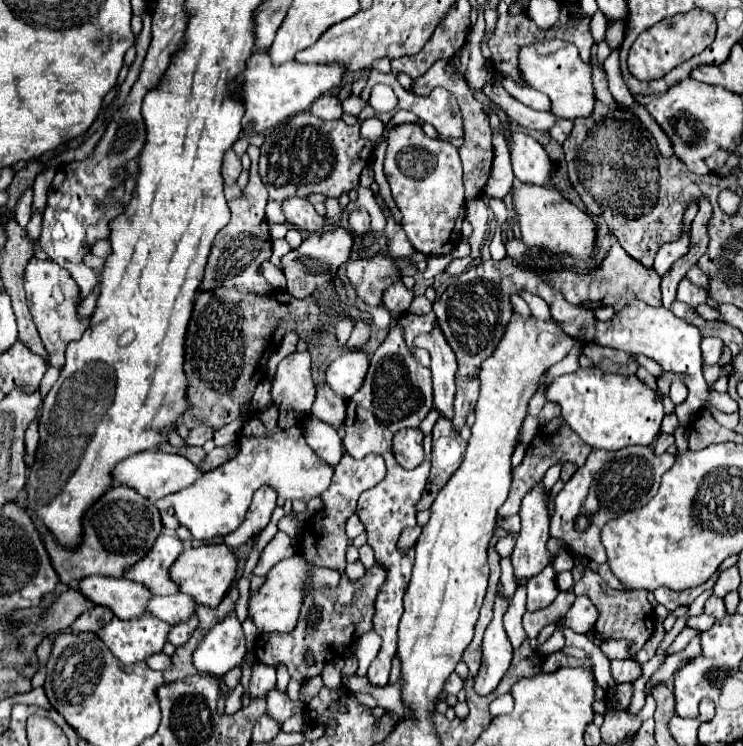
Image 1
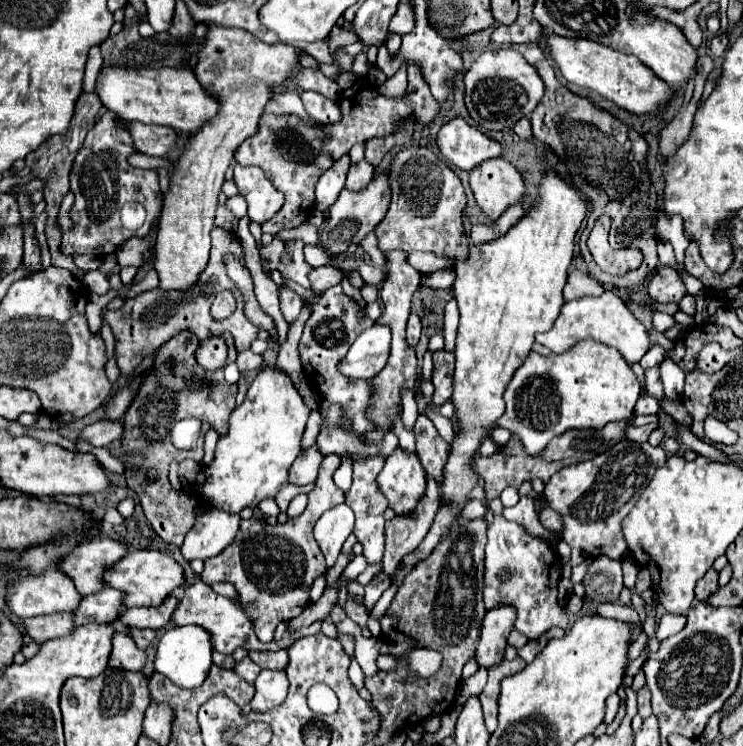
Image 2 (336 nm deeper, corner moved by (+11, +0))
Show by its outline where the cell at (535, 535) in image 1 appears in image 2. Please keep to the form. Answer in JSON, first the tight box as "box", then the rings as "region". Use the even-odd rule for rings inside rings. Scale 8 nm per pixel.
{"box":[477,604,517,668],"region":[[[499,604],[497,608],[487,610],[481,628],[481,640],[477,646],[477,662],[479,666],[491,668],[503,660],[507,636],[513,630],[517,610],[511,604]]]}

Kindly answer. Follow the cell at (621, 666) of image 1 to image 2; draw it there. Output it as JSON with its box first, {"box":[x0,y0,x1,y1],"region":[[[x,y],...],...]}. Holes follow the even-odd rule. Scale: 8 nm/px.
{"box":[605,694,619,724],"region":[[[613,694],[613,696],[609,696],[607,706],[605,706],[605,724],[611,724],[613,722],[613,718],[617,714],[617,708],[619,708],[619,696]]]}

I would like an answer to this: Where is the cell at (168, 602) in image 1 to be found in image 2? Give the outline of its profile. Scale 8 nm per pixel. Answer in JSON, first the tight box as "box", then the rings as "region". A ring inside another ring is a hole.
{"box":[73,588,125,624],"region":[[[103,588],[97,594],[89,594],[81,600],[79,608],[73,612],[75,614],[75,622],[81,624],[89,624],[89,622],[113,622],[119,618],[121,610],[123,610],[123,600],[125,600],[125,592],[117,592],[115,588]]]}

